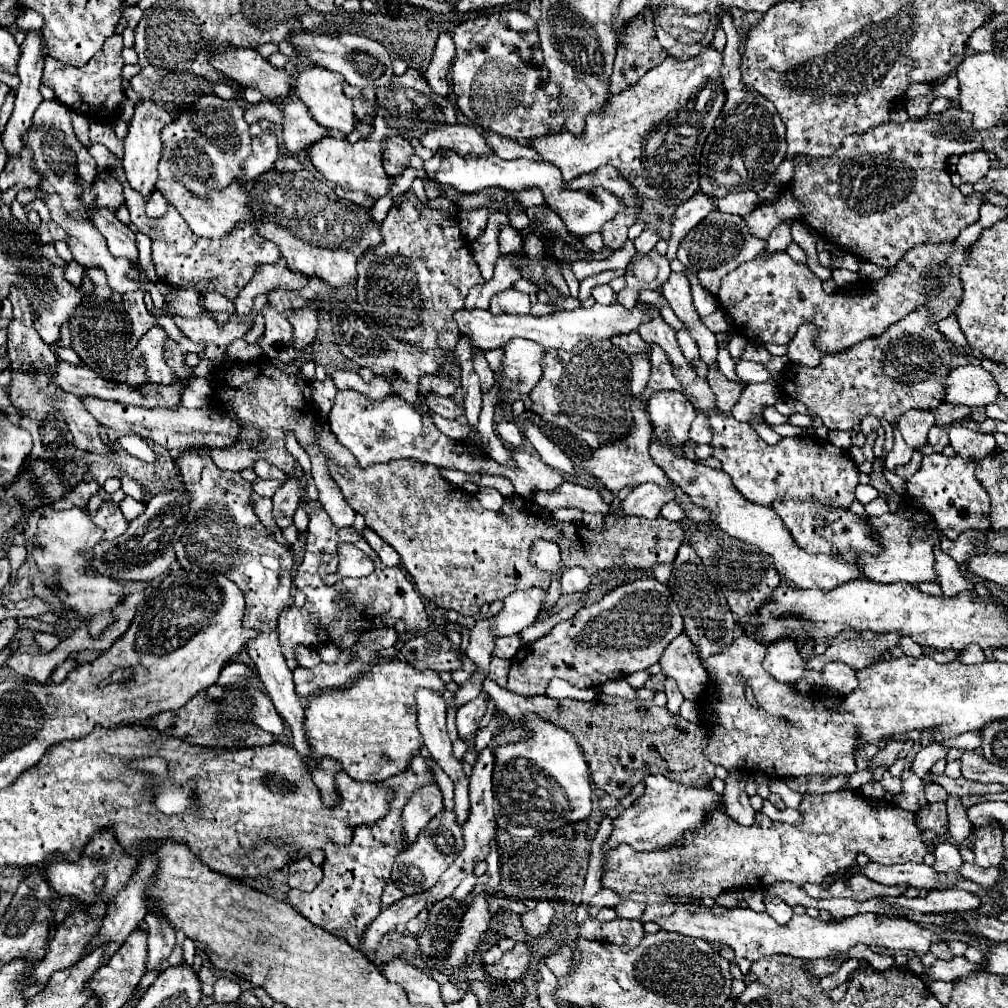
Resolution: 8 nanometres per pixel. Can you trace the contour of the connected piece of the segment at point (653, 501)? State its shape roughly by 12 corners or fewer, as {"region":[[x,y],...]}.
{"region":[[640,484],[622,500],[624,516],[656,518],[674,492]]}

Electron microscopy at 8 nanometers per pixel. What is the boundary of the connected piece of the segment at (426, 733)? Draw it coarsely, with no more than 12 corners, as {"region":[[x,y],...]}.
{"region":[[418,690],[418,728],[440,768],[454,780],[456,820],[470,812],[468,778],[452,756],[446,702]]}

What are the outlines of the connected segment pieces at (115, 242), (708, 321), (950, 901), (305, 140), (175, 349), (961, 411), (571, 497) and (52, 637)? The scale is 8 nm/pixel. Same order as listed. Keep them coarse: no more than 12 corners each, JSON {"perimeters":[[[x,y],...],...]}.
{"perimeters":[[[90,208],[88,220],[114,256],[138,260],[134,232],[108,208]],[[719,308],[702,322],[715,334],[732,332],[726,312]],[[930,890],[926,898],[890,898],[916,912],[966,912],[982,900],[966,890]],[[290,96],[282,140],[288,154],[306,156],[310,144],[330,136],[310,110]],[[190,338],[166,340],[166,362],[178,378],[186,378],[186,352],[200,352],[204,344]],[[942,402],[936,424],[948,426],[970,416],[970,408]],[[562,482],[554,492],[536,492],[538,506],[578,508],[608,514],[594,488]],[[36,632],[36,642],[42,650],[52,650],[60,644],[56,634]]]}

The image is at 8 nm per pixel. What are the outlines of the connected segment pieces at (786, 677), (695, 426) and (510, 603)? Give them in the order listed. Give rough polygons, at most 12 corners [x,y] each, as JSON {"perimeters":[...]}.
{"perimeters":[[[792,640],[766,646],[764,668],[784,684],[806,670]],[[696,412],[690,438],[698,444],[712,442],[710,414]],[[546,590],[506,596],[494,616],[496,636],[520,634],[538,618]]]}

